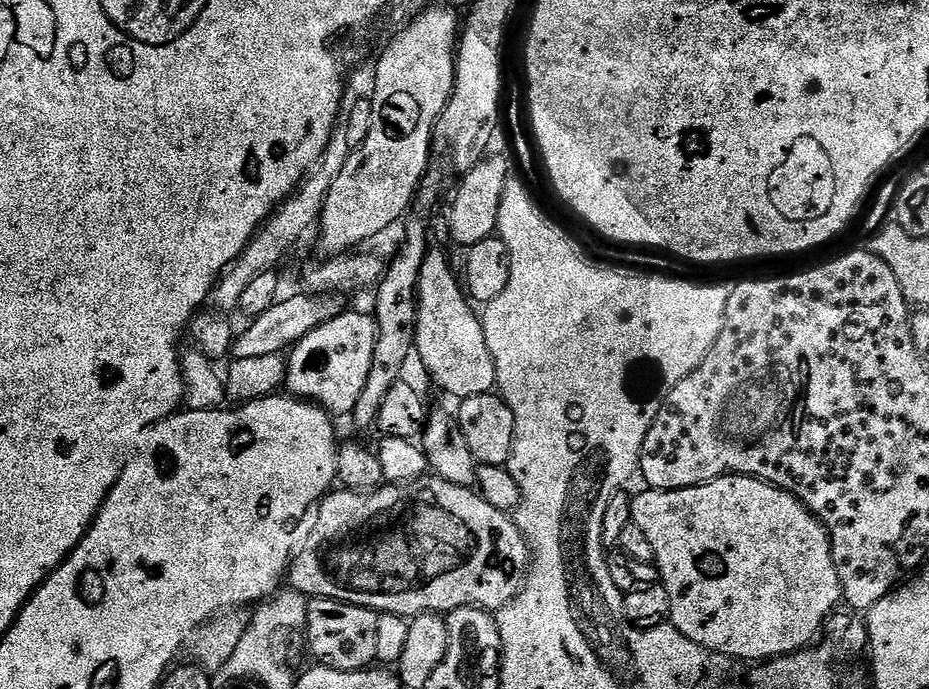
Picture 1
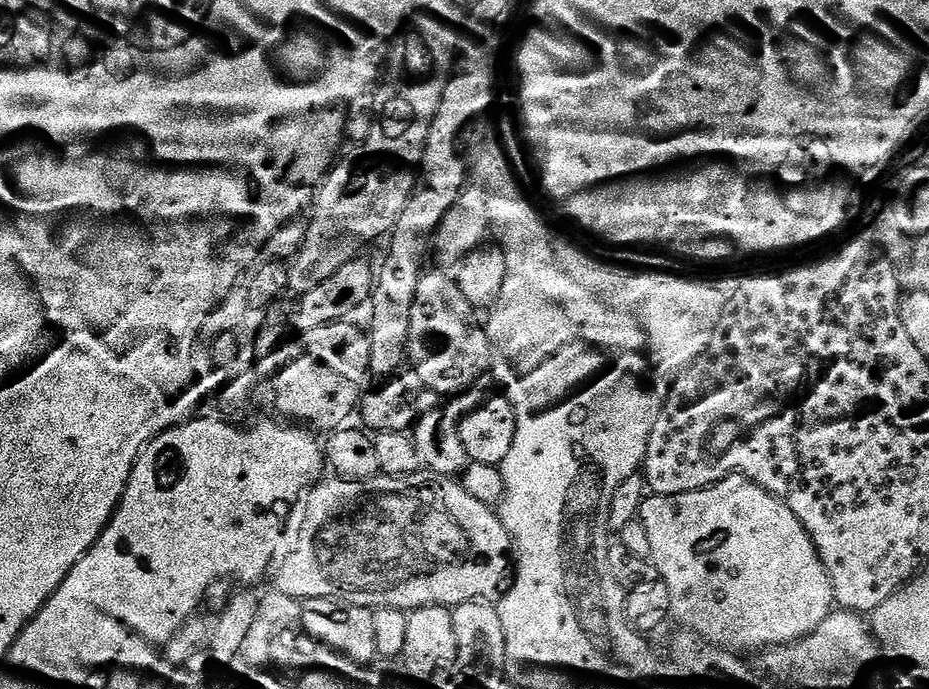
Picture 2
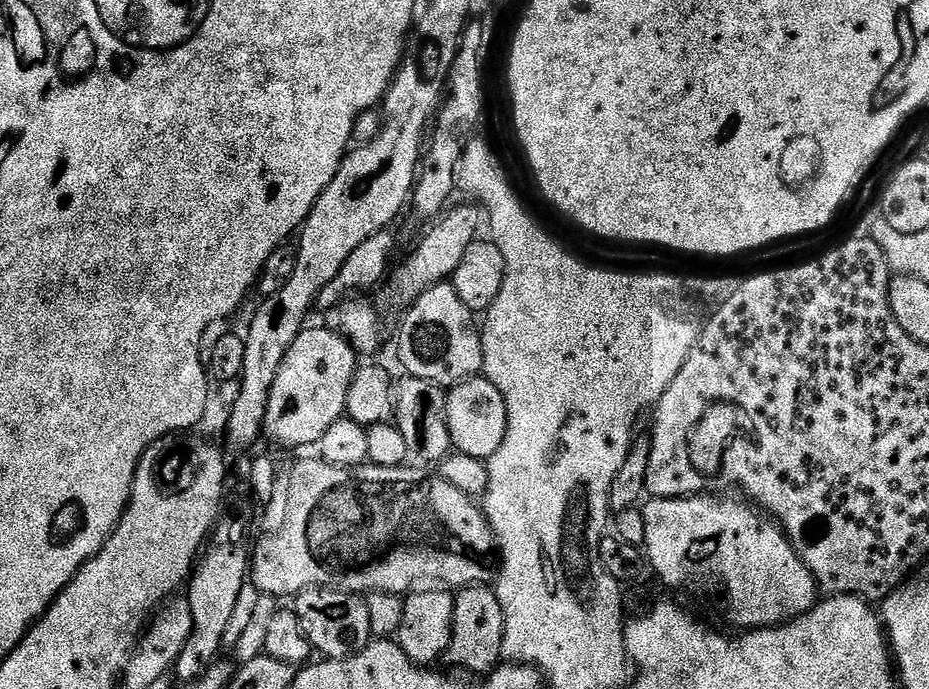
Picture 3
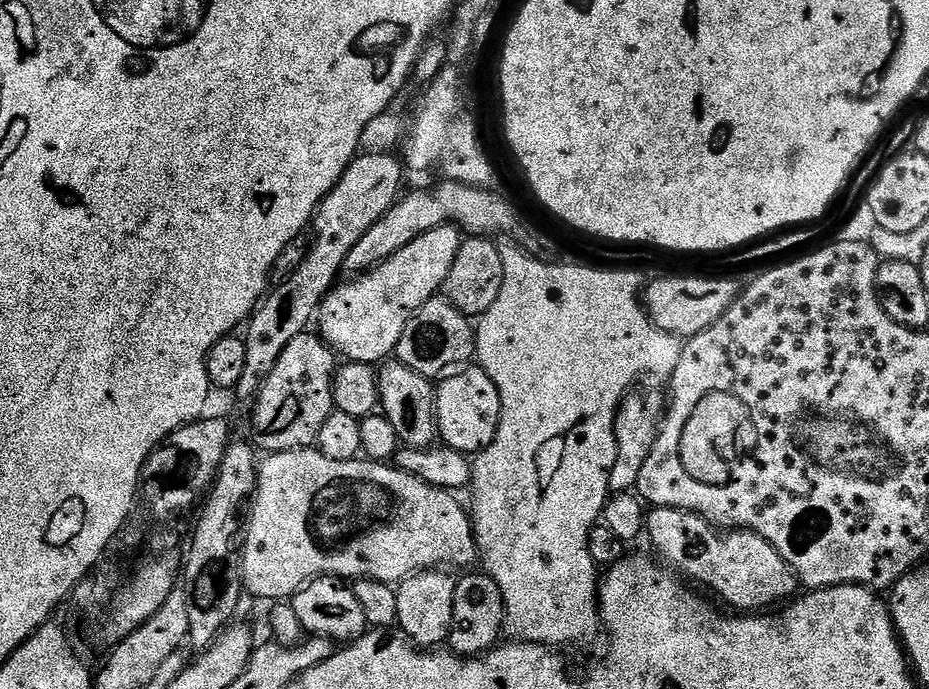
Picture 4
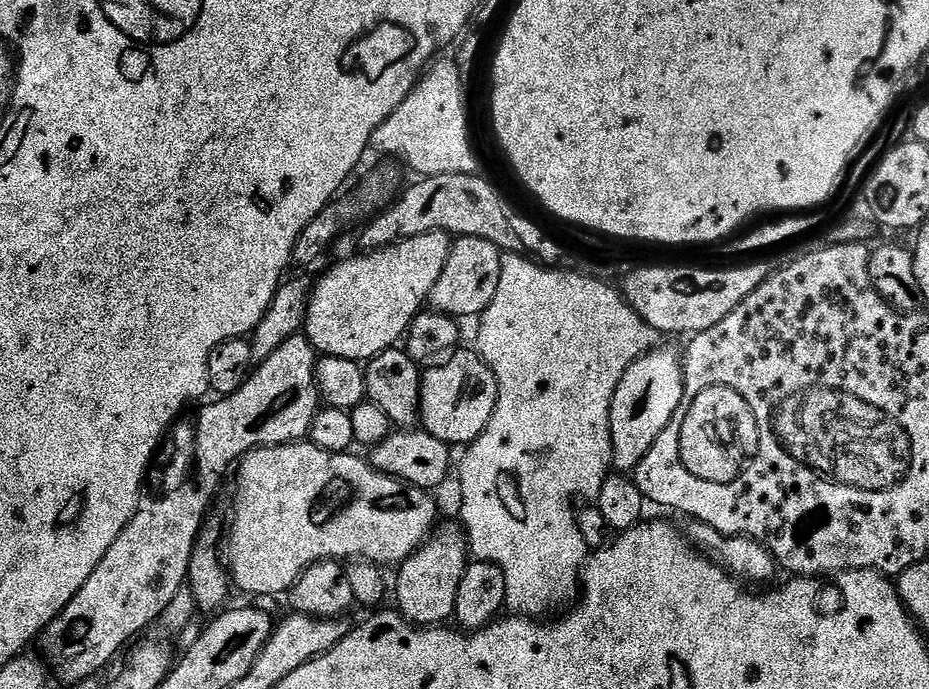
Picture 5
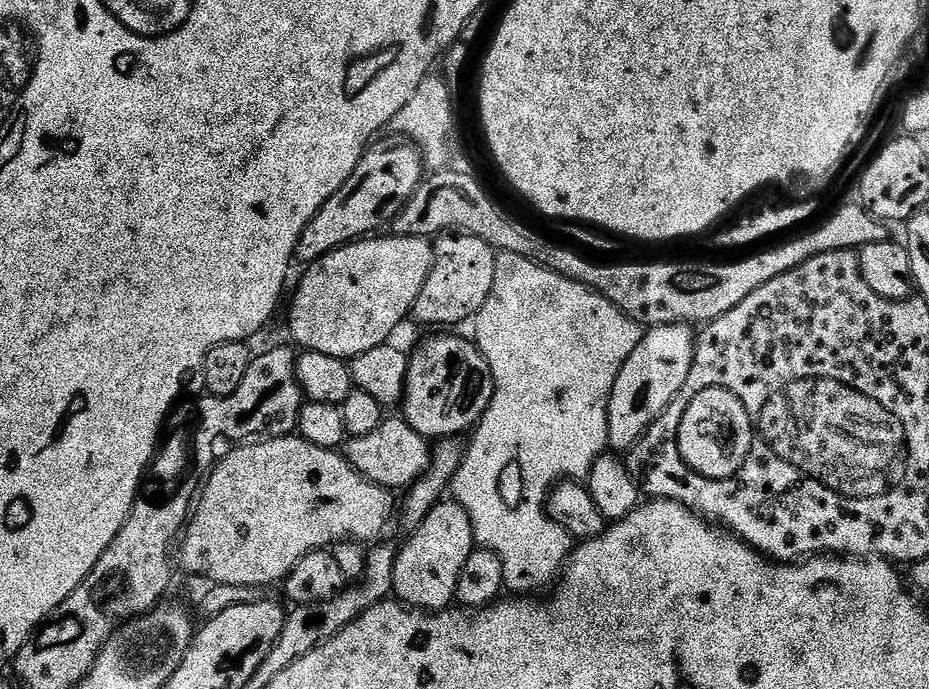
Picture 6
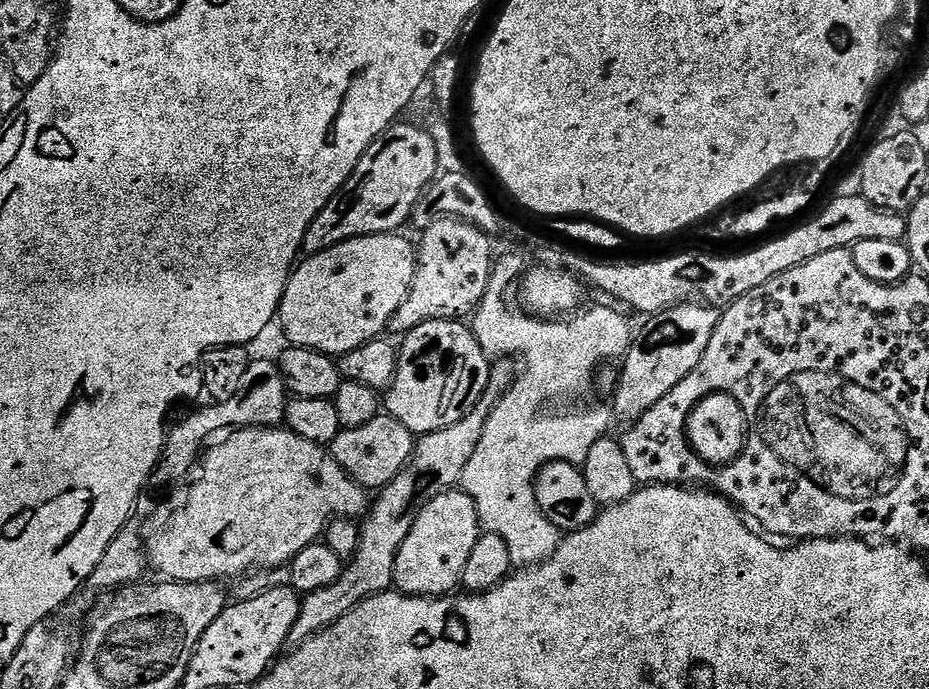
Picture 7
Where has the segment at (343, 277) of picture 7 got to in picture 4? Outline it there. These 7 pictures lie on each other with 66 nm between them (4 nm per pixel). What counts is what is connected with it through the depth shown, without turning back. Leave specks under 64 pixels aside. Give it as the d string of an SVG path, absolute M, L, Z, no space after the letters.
M443 224L434 230L426 230L426 234L414 238L414 242L402 246L402 250L390 254L380 264L348 278L350 280L345 284L337 283L318 309L318 332L324 343L345 361L353 364L376 366L389 359L395 353L398 338L402 338L402 330L406 330L406 322L410 322L418 306L430 302L430 298L443 289L450 274L450 266L454 266L454 258L458 258L461 243L461 229L454 224Z

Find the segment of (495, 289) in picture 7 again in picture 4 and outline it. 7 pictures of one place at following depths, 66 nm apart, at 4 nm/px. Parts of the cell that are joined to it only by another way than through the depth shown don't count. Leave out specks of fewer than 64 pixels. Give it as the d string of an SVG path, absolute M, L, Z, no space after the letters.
M503 245L500 248L500 257L502 258L502 290L498 290L498 299L495 300L494 306L490 306L490 310L486 310L484 315L479 317L478 323L475 325L474 331L476 334L476 354L474 357L475 363L487 374L494 382L494 386L498 386L498 394L500 395L500 421L498 422L498 434L494 438L494 442L490 442L490 446L486 446L481 452L475 453L472 460L472 483L470 485L470 493L472 492L472 508L470 504L470 515L472 518L472 532L476 536L477 549L482 553L482 564L484 560L483 571L492 576L498 586L501 588L502 598L504 599L504 615L507 623L512 623L512 628L517 632L521 641L529 644L547 644L549 646L560 646L556 644L580 644L583 640L592 640L599 632L602 632L602 621L600 619L600 582L602 579L601 573L598 571L598 566L594 562L594 558L590 558L590 532L596 527L598 521L603 517L604 505L610 499L610 470L614 470L614 458L618 458L618 442L616 441L616 414L620 410L620 403L624 401L624 397L629 392L637 387L643 376L664 376L671 377L672 371L678 366L678 358L682 347L682 340L679 336L673 336L664 328L660 328L654 323L651 316L648 315L645 305L642 303L642 284L640 288L640 276L636 272L615 272L615 267L612 266L593 266L591 263L579 264L576 268L544 268L544 264L528 260L528 256L524 256L521 252L514 252L513 247Z

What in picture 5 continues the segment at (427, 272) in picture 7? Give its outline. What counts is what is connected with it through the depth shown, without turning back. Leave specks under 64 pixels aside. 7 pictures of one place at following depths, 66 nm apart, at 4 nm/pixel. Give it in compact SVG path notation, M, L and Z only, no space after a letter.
M469 236L453 239L450 258L446 258L446 270L442 270L442 278L434 282L431 307L453 318L479 318L484 315L490 302L494 302L494 294L498 294L498 278L502 278L502 253L494 242Z

